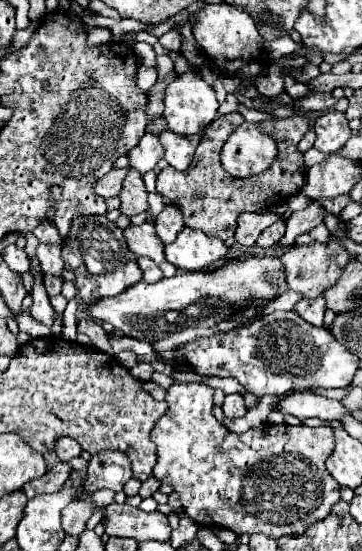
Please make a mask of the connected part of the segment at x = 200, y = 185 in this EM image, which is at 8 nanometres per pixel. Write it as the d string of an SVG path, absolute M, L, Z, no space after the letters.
M239 112L219 116L215 122L211 122L205 128L205 134L197 146L197 152L189 170L179 172L168 166L157 174L157 192L167 196L183 212L183 222L189 228L217 236L219 240L227 240L233 236L239 214L261 212L265 208L285 204L291 196L301 192L305 184L307 168L303 164L303 154L299 152L297 144L303 138L303 134L309 130L307 116L291 116L283 120L275 118L275 120L259 122L261 130L265 130L265 134L277 140L277 156L265 172L257 176L247 176L247 178L233 178L229 176L229 172L221 168L221 148L229 138L229 134L241 126L241 122L243 122L243 116Z

